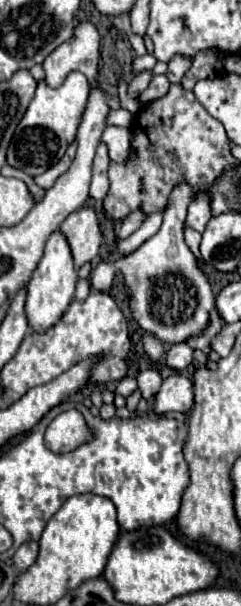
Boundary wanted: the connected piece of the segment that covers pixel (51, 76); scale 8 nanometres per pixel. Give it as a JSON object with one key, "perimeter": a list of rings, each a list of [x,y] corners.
{"perimeter":[[[80,21],[72,39],[64,41],[60,47],[56,47],[56,51],[52,51],[52,55],[48,55],[48,59],[44,59],[46,83],[50,87],[58,87],[70,71],[80,71],[92,85],[96,85],[100,59],[98,47],[100,35],[96,25],[90,21]]]}

